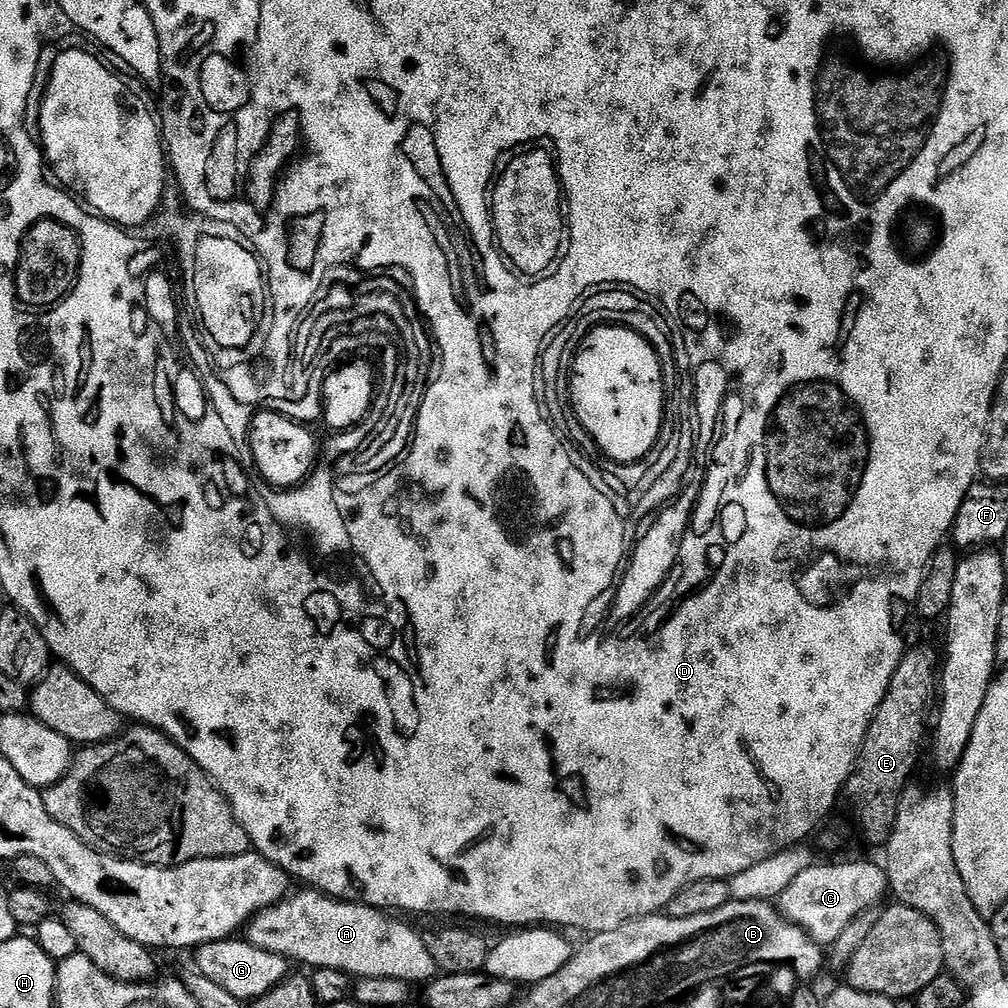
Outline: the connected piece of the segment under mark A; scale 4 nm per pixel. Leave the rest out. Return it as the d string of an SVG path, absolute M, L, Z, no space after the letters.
M304 890L258 913L248 921L243 929L243 939L267 952L284 957L289 962L297 960L300 964L309 964L309 969L333 968L348 973L352 978L402 978L413 986L423 985L438 975L434 958L426 950L426 942L421 933L416 933L408 924L400 920L388 920L387 911L372 908L369 904L341 902L331 896L325 896L319 890Z

